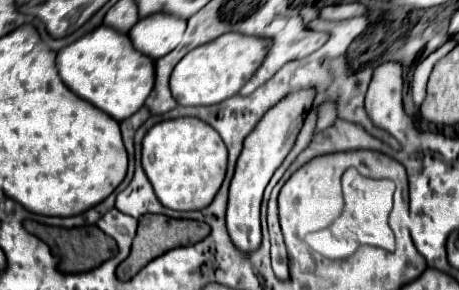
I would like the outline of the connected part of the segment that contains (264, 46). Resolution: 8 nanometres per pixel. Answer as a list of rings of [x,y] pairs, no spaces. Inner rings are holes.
[[[225,33],[205,45],[189,51],[173,69],[169,86],[179,105],[215,105],[237,94],[261,67],[269,53],[271,41],[267,37],[251,37],[243,33]]]

